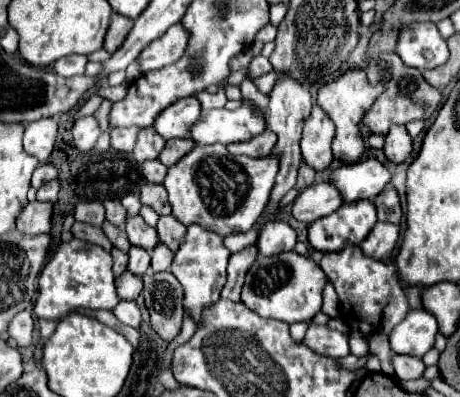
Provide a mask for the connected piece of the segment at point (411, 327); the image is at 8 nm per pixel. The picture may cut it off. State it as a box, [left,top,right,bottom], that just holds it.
[389,309,437,357]

